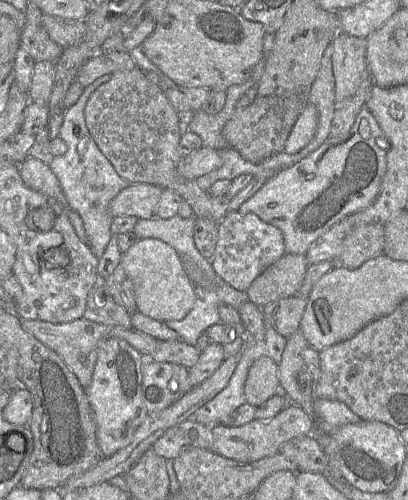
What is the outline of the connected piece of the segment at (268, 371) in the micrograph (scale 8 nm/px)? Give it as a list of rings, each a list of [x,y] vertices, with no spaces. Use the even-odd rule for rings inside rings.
[[[270,357],[258,358],[250,367],[245,382],[244,392],[246,403],[258,407],[278,393],[278,364]]]

